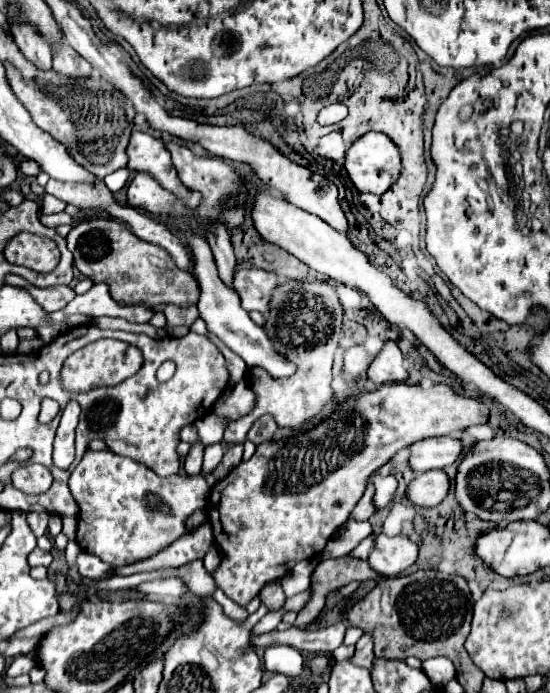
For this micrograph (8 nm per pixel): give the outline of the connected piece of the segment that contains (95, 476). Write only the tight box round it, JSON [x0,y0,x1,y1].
[70,449,210,569]

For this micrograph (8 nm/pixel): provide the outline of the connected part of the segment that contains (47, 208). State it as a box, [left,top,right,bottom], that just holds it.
[40,195,66,215]

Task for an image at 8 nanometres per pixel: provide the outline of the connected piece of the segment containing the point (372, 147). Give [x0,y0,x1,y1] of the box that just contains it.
[344,133,400,195]

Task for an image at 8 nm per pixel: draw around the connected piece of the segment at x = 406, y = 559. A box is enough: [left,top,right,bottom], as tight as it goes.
[368,533,418,577]

